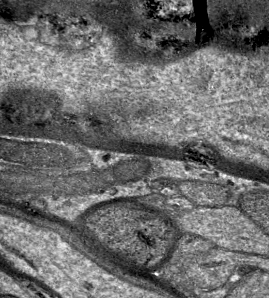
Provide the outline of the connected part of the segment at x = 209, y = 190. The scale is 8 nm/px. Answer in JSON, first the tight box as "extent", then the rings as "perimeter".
{"extent":[178,180,228,207],"perimeter":[[[186,180],[178,183],[179,194],[198,207],[220,207],[228,204],[227,189],[221,185]]]}

